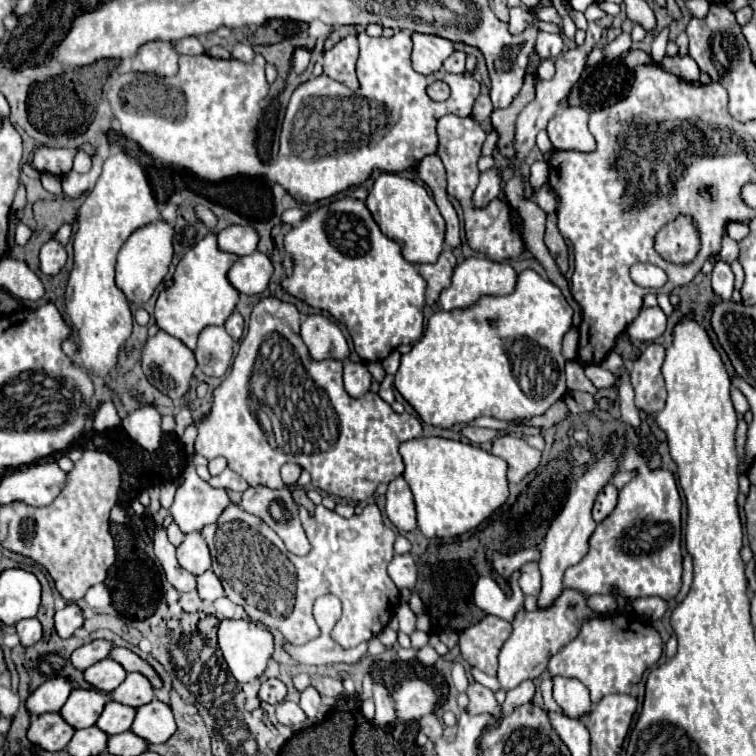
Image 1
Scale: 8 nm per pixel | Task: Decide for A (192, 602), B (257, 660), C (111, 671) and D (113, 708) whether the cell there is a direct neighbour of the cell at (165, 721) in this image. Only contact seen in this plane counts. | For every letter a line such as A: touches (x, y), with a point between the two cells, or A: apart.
A: apart
B: apart
C: apart
D: touches (133, 718)

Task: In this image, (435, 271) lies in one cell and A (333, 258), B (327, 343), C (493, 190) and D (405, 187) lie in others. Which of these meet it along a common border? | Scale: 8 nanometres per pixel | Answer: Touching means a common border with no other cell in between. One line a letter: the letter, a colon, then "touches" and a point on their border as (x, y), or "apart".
A: touches (419, 273)
B: apart
C: apart
D: touches (434, 261)

